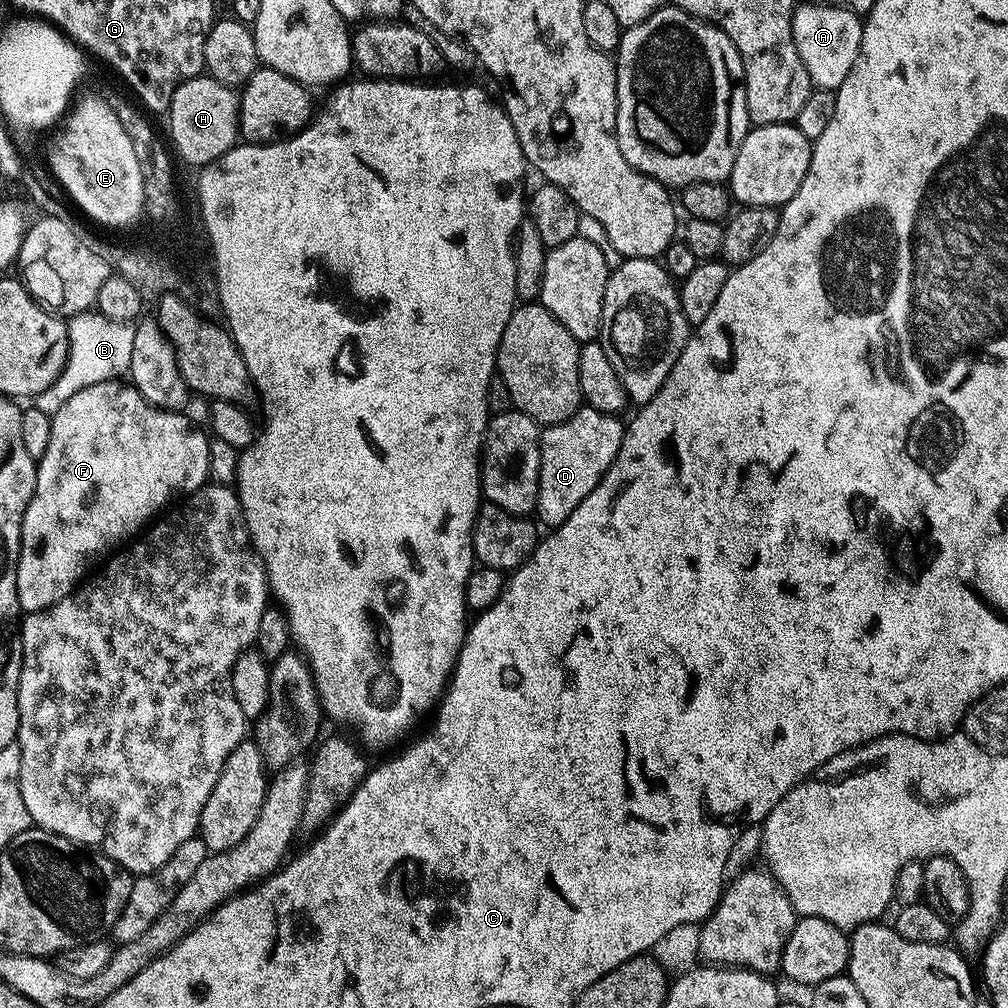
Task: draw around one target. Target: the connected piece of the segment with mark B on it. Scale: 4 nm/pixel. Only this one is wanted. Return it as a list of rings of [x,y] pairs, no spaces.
[[[89,310],[78,312],[67,321],[68,357],[64,369],[54,378],[46,390],[42,390],[34,398],[34,407],[49,414],[55,414],[78,390],[86,390],[86,386],[94,386],[98,382],[106,382],[123,377],[130,366],[130,354],[134,354],[135,327],[131,323],[114,321],[103,316],[101,312]]]

